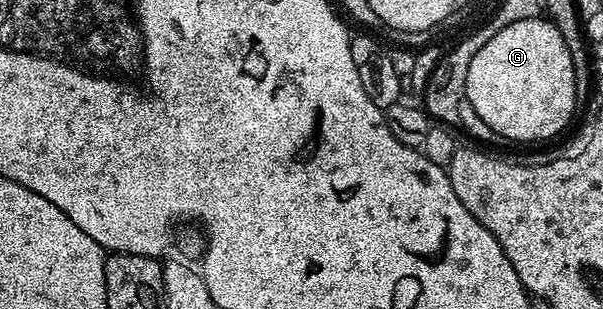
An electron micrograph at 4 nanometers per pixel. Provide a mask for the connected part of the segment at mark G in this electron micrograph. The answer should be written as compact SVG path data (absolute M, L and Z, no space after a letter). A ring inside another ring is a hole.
M522 18L505 28L501 28L501 32L497 32L497 36L493 36L493 40L489 40L489 44L481 44L477 56L473 56L473 64L469 64L466 105L471 106L473 112L477 112L477 116L481 116L481 120L485 120L485 124L489 124L489 128L493 128L493 132L500 134L508 143L543 142L546 138L557 137L570 124L571 117L575 114L575 101L577 101L575 69L573 68L573 60L571 59L571 50L565 44L561 32L553 23L547 21L546 18Z

